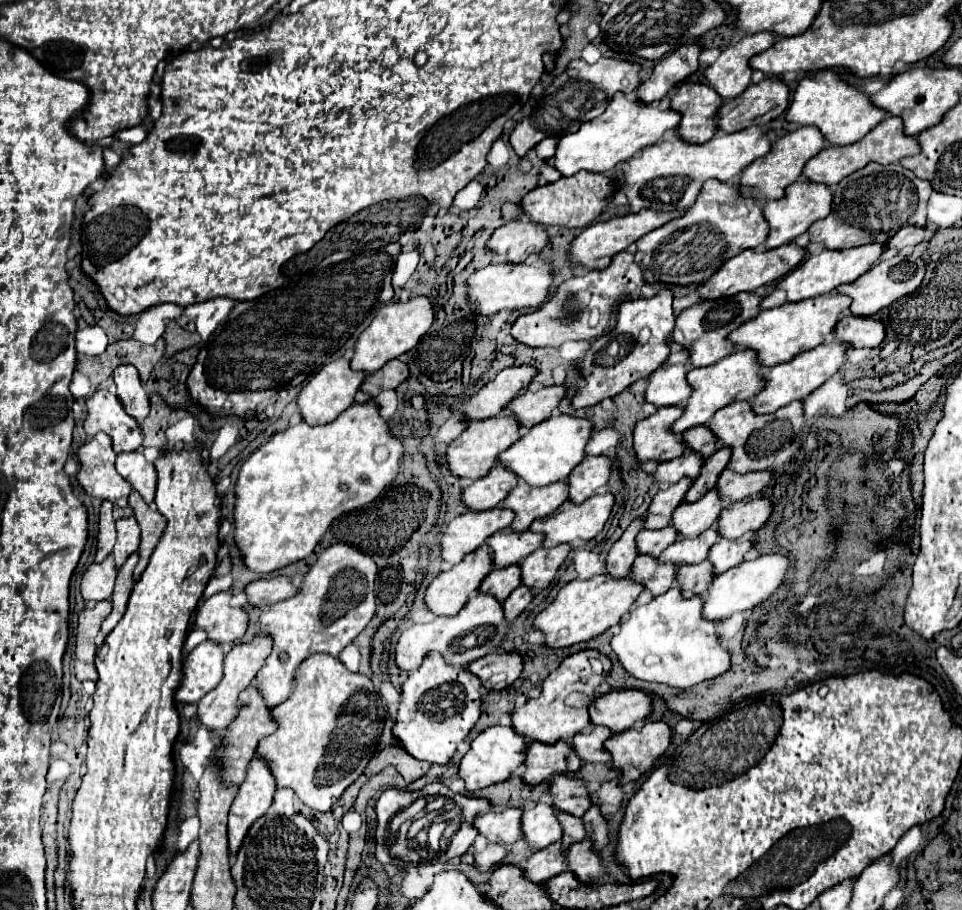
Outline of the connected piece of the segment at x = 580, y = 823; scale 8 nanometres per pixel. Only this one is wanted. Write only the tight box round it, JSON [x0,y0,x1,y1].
[561,813,587,847]

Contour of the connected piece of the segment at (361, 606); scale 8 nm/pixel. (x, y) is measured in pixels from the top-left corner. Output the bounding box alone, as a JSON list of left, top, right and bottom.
[255,543,377,707]

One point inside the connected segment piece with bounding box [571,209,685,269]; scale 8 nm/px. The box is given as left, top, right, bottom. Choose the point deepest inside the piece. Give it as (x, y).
(598, 244)

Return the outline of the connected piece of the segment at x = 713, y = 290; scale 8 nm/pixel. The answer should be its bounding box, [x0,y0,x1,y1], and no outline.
[699,241,807,299]

